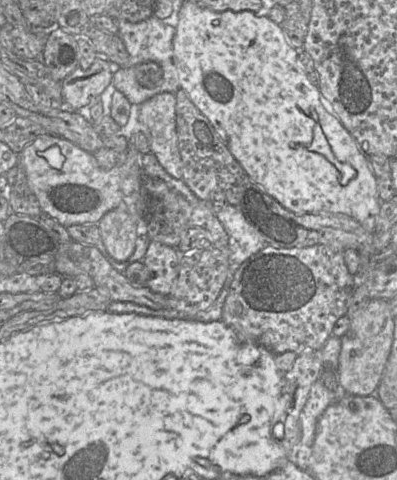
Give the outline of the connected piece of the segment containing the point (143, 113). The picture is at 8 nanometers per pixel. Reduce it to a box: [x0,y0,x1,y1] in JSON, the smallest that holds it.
[139,92,182,178]

